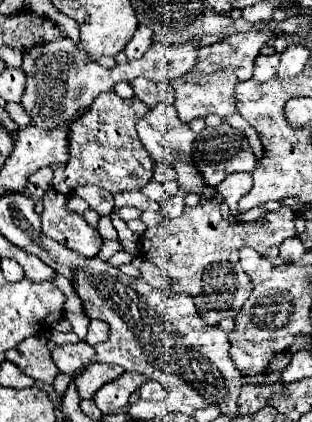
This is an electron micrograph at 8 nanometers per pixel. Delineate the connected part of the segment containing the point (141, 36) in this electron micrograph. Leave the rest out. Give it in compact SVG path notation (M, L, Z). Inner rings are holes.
M139 26L137 32L133 34L133 38L125 44L123 52L127 54L129 60L131 58L141 58L149 50L149 46L151 46L151 30L145 28L145 26Z

